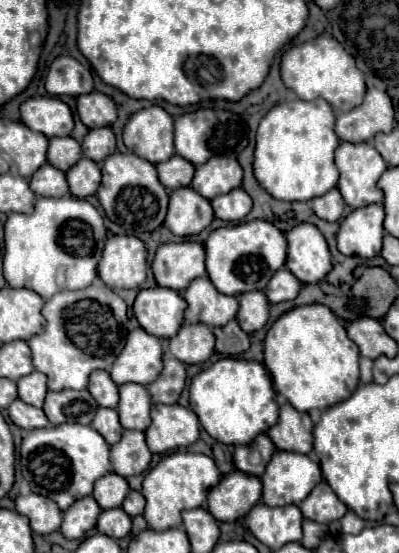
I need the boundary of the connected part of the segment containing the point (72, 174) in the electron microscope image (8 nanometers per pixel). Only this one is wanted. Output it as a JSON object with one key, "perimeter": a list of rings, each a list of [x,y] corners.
{"perimeter":[[[81,158],[67,172],[67,184],[69,184],[69,192],[73,196],[87,198],[87,196],[95,194],[99,184],[101,184],[101,170],[99,170],[99,166],[93,160]]]}

